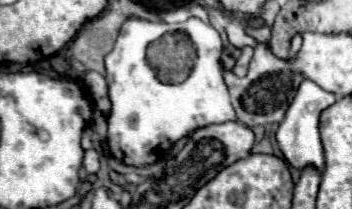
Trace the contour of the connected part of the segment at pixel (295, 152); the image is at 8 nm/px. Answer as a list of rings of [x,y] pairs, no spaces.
[[[304,79],[300,83],[298,93],[296,93],[290,109],[286,111],[284,121],[280,123],[280,127],[276,131],[276,139],[280,143],[280,149],[286,157],[286,161],[290,165],[294,165],[296,169],[304,169],[306,165],[314,165],[320,171],[324,169],[324,153],[322,153],[322,141],[320,141],[320,131],[318,131],[318,117],[334,101],[336,101],[336,95],[320,89],[314,81]]]

